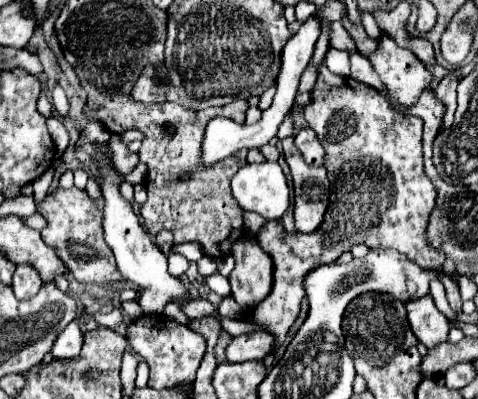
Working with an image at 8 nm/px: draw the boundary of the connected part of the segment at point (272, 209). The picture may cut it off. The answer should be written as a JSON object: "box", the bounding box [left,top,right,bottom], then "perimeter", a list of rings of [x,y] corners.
{"box":[232,162,290,220],"perimeter":[[[262,162],[262,164],[242,166],[232,178],[232,194],[238,200],[242,210],[256,212],[256,214],[264,216],[266,220],[272,220],[272,218],[280,220],[290,202],[290,188],[288,188],[286,176],[278,162]]]}

